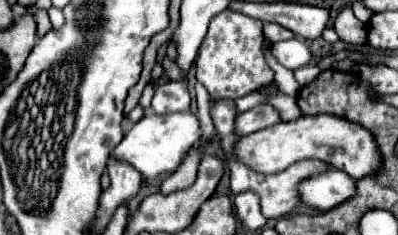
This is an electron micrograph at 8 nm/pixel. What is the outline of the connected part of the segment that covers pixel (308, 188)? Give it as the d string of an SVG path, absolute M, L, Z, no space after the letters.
M329 169L301 183L303 205L319 209L319 211L331 211L337 205L355 197L355 193L357 193L355 181L337 169Z

